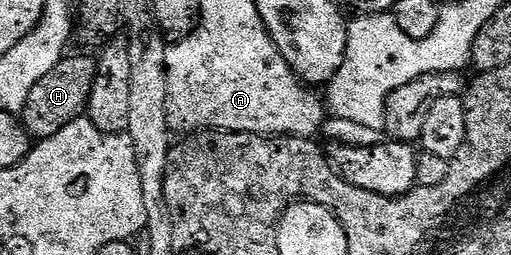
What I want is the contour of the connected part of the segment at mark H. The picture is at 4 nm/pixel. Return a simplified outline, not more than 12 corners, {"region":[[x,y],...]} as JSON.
{"region":[[65,55],[30,90],[29,136],[85,115],[93,57]]}

